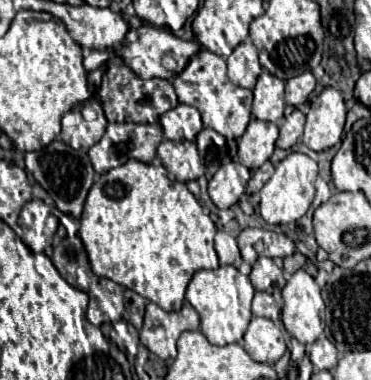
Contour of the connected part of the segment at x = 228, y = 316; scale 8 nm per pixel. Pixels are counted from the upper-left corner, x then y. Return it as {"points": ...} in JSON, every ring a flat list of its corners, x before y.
{"points":[[219,266,215,270,199,270,193,274,185,298,189,304,199,312,201,326,199,330,205,334,205,338,211,344,225,346,225,344,241,344,243,334,249,326,251,314,251,300,253,300,255,288,247,276,243,276,235,266]]}

